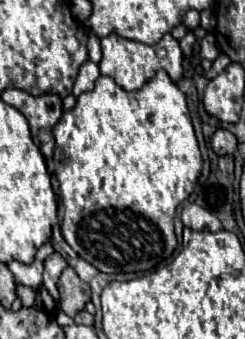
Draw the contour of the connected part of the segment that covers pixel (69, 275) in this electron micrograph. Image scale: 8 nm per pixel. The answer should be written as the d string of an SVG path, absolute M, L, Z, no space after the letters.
M66 267L62 271L58 289L60 289L60 309L68 317L74 317L90 301L90 285L80 281L80 277L72 267Z

